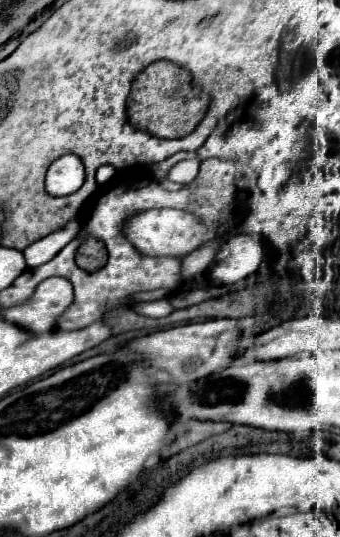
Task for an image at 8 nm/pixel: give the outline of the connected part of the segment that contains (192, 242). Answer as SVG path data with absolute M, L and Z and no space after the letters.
M145 210L127 218L123 226L125 238L141 252L141 254L169 254L169 256L185 256L199 248L203 242L215 238L215 232L209 232L197 218L191 218L189 212L183 210Z

